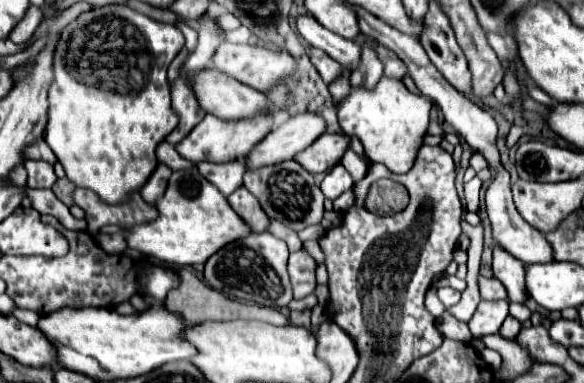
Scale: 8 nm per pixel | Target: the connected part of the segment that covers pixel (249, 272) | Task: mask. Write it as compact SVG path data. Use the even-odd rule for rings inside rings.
M254 233L246 239L226 245L204 265L204 281L236 301L252 301L264 307L286 307L292 301L292 285L286 271L288 247L270 233Z

